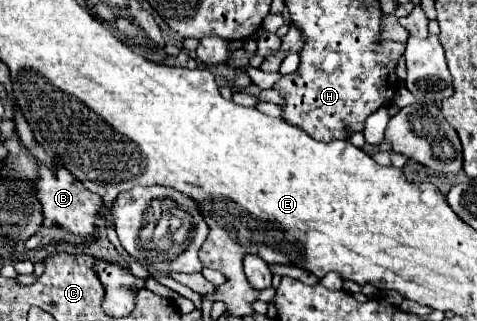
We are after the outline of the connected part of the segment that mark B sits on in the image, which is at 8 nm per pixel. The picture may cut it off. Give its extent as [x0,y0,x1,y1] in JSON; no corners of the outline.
[37,164,101,234]

